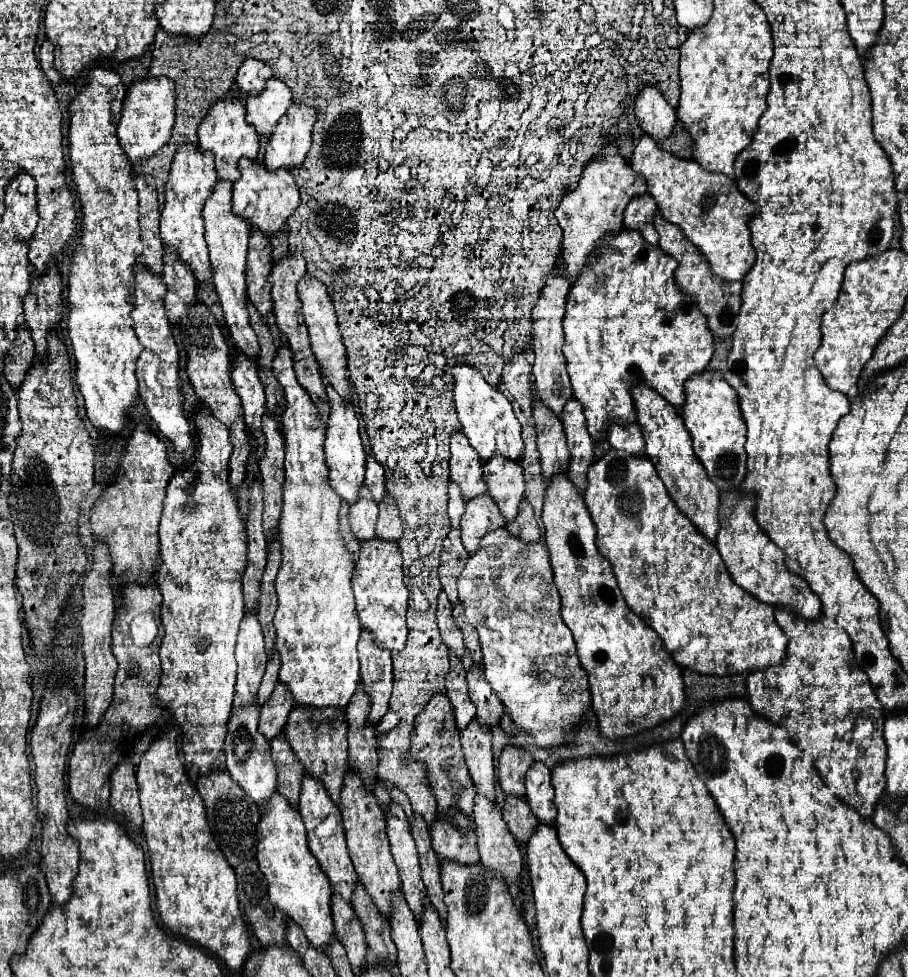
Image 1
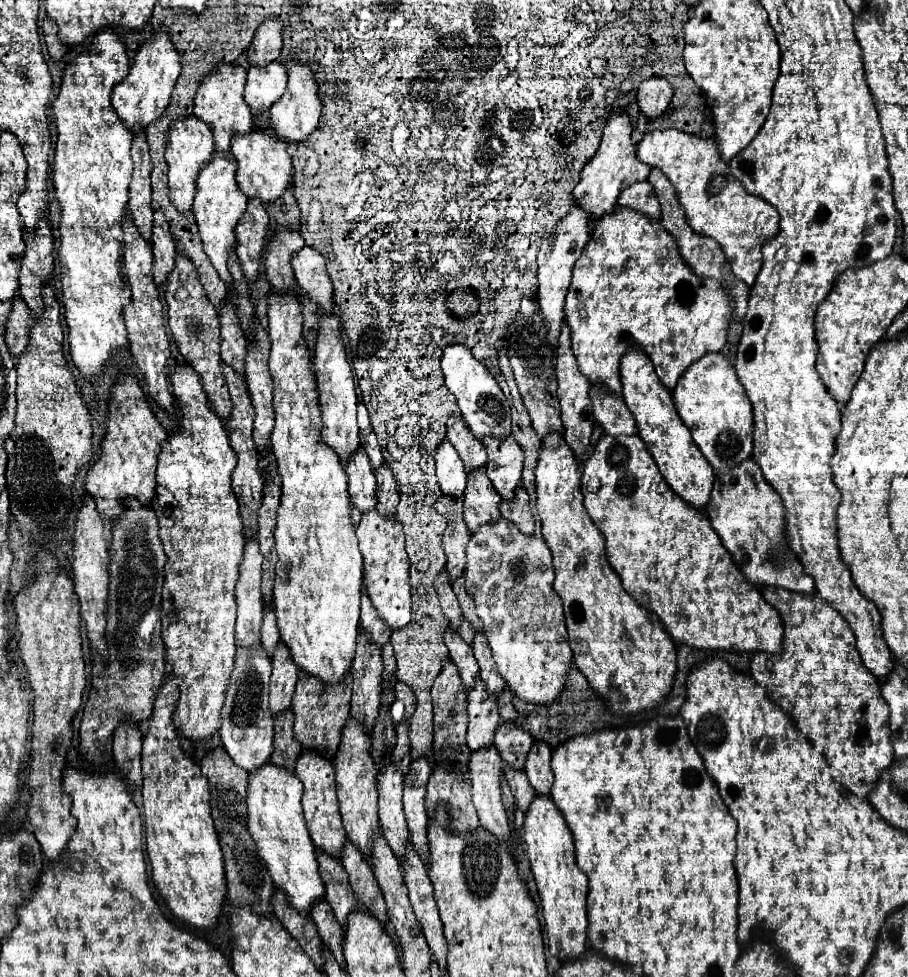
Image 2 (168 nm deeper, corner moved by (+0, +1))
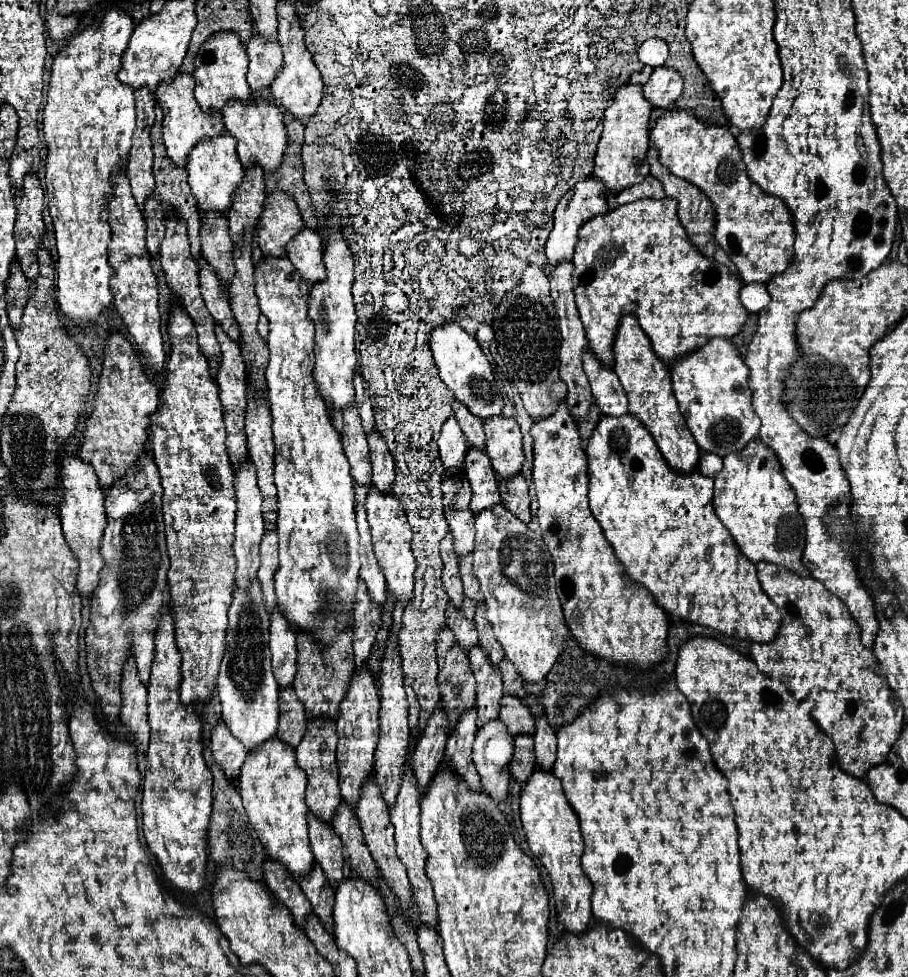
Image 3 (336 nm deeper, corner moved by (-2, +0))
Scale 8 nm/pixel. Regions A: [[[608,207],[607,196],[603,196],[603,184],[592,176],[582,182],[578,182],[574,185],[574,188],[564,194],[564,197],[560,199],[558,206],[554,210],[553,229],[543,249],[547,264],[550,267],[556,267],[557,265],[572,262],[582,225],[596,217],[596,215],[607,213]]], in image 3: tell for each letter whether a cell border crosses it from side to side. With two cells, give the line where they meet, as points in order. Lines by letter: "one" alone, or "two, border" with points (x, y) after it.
A: one

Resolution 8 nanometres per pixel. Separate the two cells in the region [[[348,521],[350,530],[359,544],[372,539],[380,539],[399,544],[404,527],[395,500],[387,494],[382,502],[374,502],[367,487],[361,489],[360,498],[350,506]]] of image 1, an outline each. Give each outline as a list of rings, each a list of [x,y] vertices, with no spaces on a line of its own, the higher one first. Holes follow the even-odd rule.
[[[367,487],[361,489],[360,498],[350,506],[348,521],[350,530],[359,544],[376,538],[376,523],[379,515],[379,504],[374,502]]]
[[[387,494],[379,503],[379,515],[376,523],[376,538],[399,544],[404,527],[395,500]]]

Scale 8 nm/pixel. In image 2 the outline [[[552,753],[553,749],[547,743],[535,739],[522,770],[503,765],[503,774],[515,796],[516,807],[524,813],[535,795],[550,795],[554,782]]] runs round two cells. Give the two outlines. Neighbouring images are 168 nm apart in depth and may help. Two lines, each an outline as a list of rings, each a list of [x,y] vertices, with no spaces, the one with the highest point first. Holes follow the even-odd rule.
[[[535,739],[534,745],[528,752],[523,769],[529,784],[534,788],[535,795],[550,795],[554,782],[554,774],[551,770],[552,753],[553,749],[538,739]]]
[[[503,765],[503,774],[515,796],[517,809],[522,810],[524,813],[527,812],[528,806],[530,806],[535,796],[535,791],[532,785],[529,784],[525,770],[516,769],[510,765]]]

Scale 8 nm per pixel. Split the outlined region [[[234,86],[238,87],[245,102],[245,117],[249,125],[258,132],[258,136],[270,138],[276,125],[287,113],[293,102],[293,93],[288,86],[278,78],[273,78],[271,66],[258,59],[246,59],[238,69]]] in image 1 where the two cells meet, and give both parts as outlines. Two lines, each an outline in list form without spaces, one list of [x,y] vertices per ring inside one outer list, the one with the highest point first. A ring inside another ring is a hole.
[[[246,59],[238,69],[234,86],[238,87],[245,99],[250,95],[264,92],[266,82],[273,78],[271,66],[258,59]]]
[[[270,78],[266,82],[264,92],[248,96],[244,102],[247,123],[253,125],[258,136],[270,138],[293,102],[293,93],[278,78]]]

